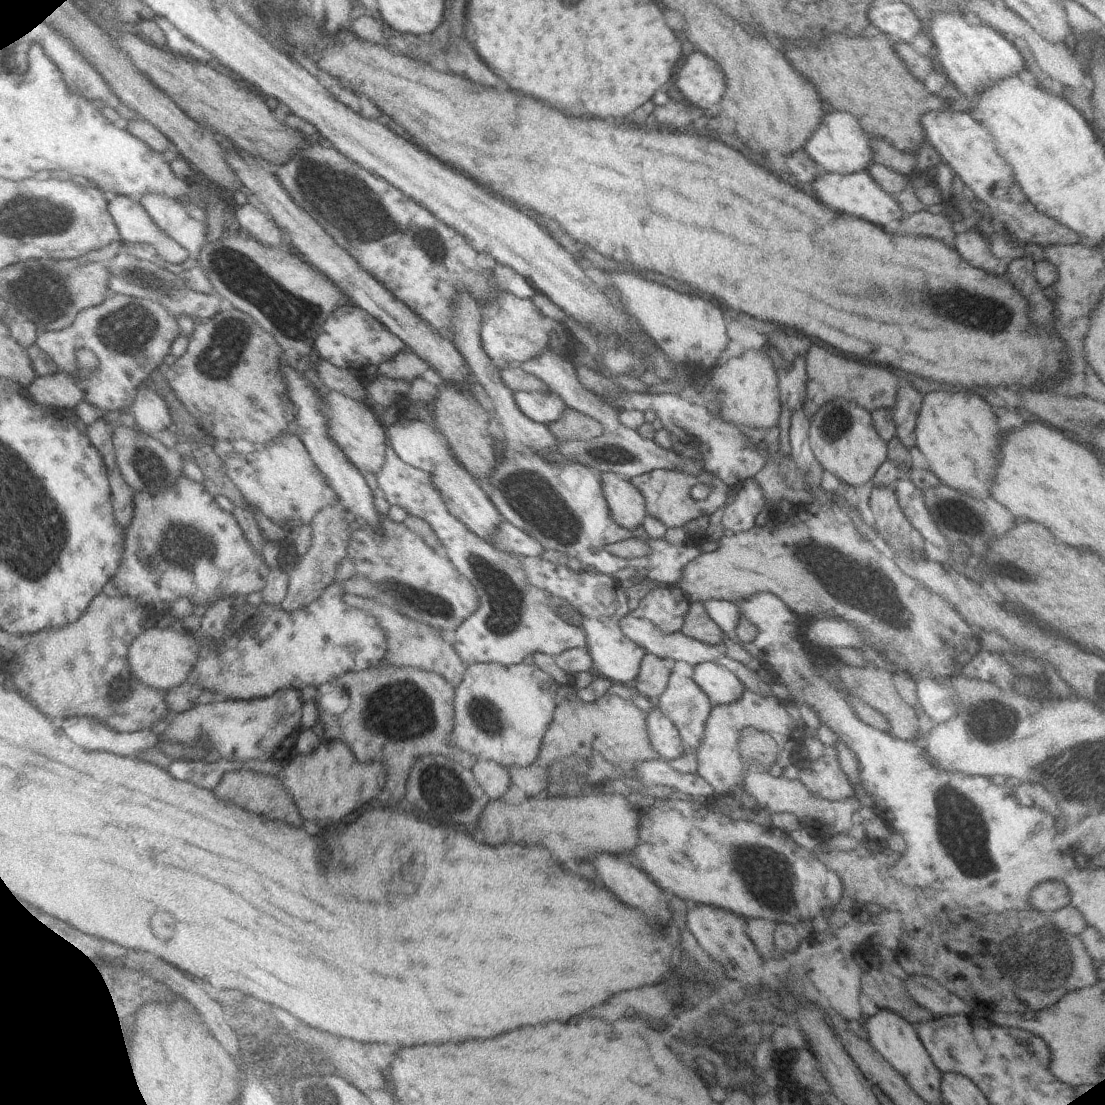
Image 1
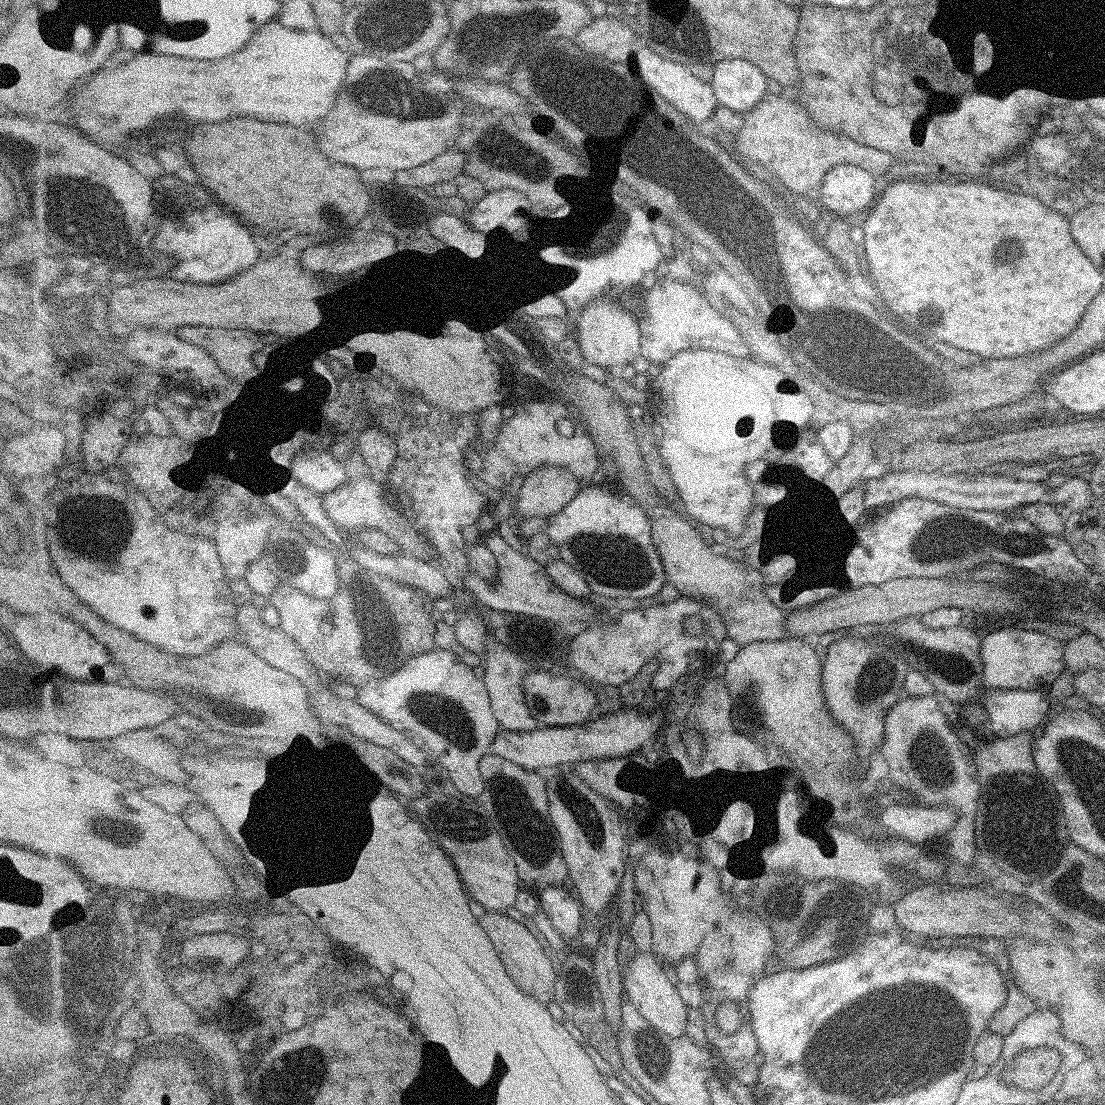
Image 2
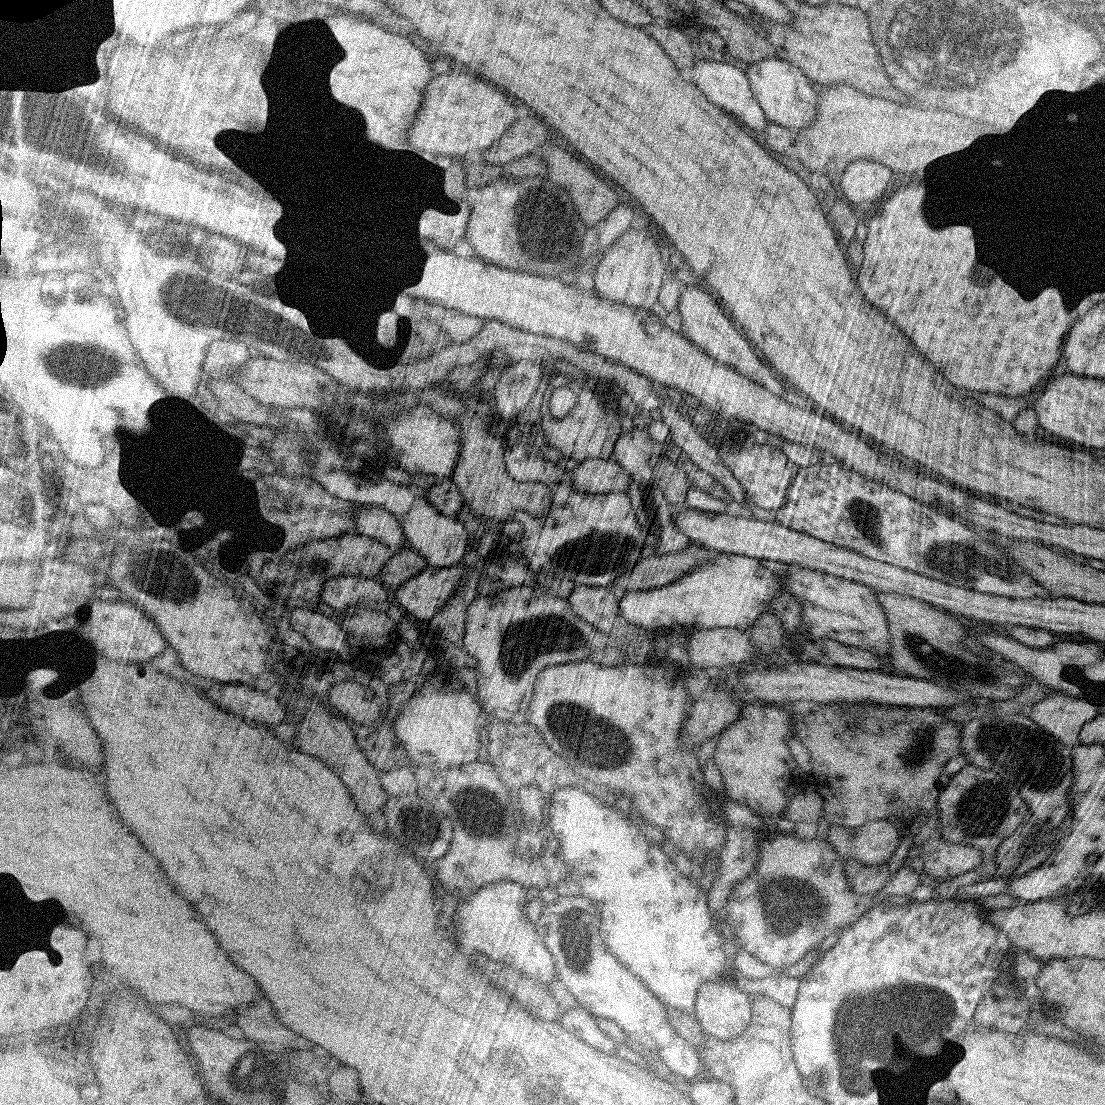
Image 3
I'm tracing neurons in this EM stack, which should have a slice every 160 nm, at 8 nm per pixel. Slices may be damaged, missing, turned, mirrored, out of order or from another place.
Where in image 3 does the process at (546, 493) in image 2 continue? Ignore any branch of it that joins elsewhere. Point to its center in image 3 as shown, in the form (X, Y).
(600, 477)

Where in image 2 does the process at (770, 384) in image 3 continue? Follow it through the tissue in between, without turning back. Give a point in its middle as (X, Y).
(674, 318)

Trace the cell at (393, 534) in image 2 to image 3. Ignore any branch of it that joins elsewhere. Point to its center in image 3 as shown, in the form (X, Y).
(296, 580)

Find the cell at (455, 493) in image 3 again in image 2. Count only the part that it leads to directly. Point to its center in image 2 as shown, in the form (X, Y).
(380, 449)

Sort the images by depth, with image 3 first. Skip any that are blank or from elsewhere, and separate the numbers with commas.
3, 1, 2

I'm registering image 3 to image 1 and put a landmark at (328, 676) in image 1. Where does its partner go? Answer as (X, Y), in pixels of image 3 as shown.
(572, 865)

